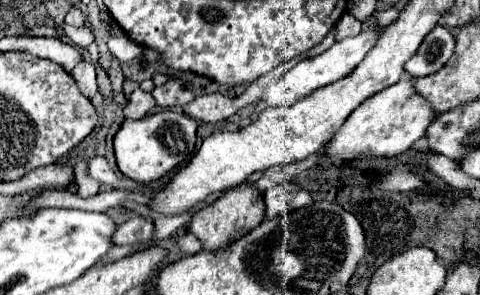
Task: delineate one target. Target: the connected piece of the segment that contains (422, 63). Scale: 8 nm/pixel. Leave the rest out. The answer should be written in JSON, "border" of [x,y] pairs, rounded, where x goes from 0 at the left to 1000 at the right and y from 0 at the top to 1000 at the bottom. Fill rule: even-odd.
{"border":[[[904,92],[879,139],[875,166],[854,193],[846,220],[846,247],[854,261],[888,261],[896,247],[908,247],[929,220],[929,207],[946,180],[946,125],[929,92]]]}

